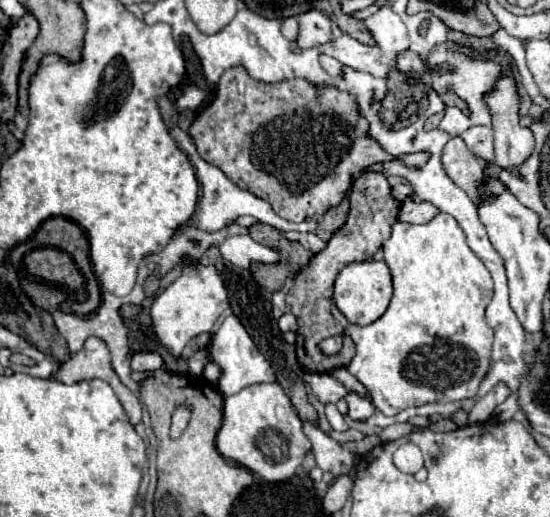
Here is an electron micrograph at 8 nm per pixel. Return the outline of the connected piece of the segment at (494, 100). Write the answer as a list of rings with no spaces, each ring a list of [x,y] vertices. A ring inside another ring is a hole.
[[[502,66],[502,74],[496,80],[494,88],[484,94],[484,104],[488,106],[492,114],[492,130],[494,130],[494,152],[496,152],[496,164],[502,168],[514,168],[522,164],[534,150],[534,134],[530,128],[520,126],[520,102],[522,96],[518,92],[518,82],[514,78],[512,66]]]

